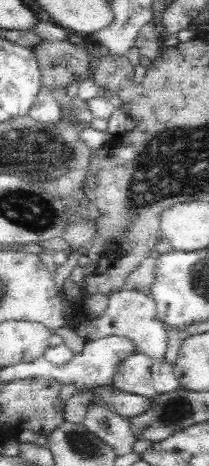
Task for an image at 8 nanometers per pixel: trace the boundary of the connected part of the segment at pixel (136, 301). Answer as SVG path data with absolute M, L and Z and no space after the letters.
M120 289L108 295L108 306L105 314L98 320L88 320L78 324L74 330L83 340L96 340L105 336L126 336L136 343L137 351L156 362L165 361L168 352L168 334L165 324L158 318L154 297L134 289Z

